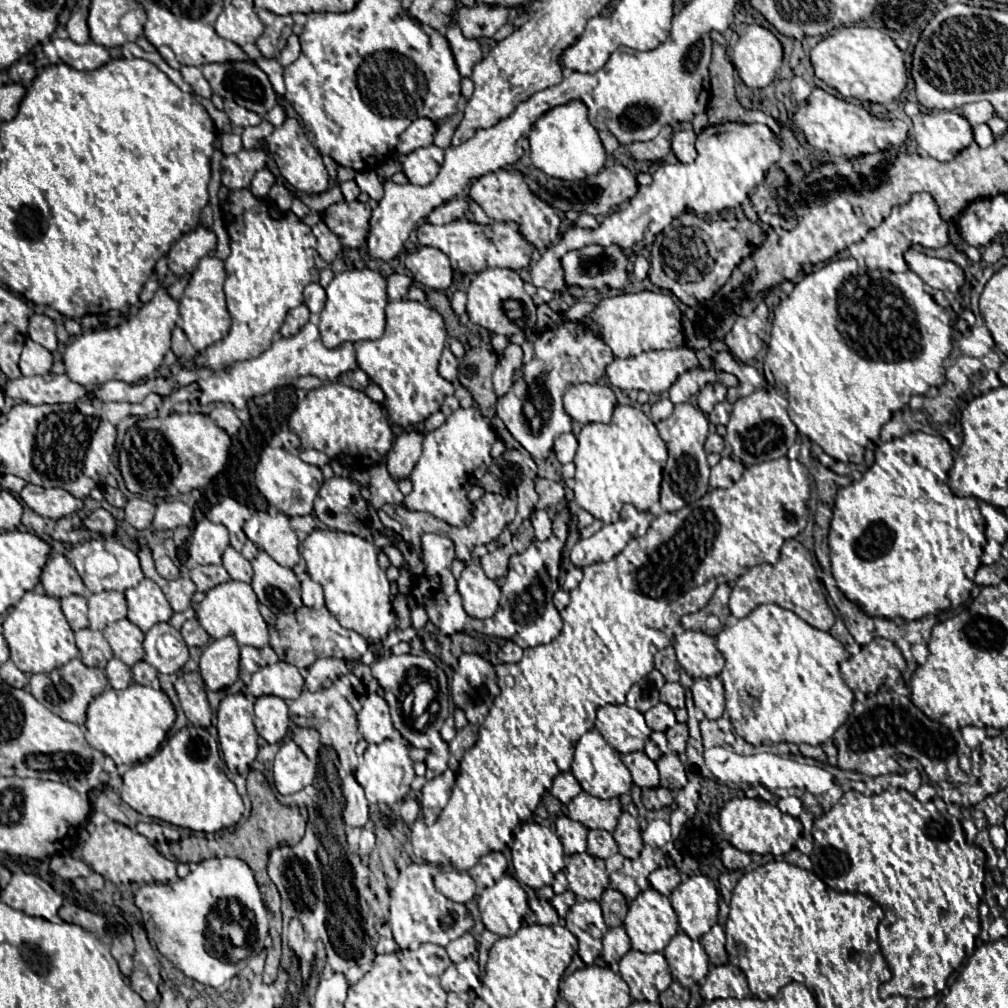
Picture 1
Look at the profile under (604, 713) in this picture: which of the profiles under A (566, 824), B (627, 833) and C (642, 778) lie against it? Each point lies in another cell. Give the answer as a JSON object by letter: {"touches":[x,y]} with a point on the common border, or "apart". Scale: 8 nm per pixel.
{"A":"apart","B":"apart","C":{"touches":[632,751]}}

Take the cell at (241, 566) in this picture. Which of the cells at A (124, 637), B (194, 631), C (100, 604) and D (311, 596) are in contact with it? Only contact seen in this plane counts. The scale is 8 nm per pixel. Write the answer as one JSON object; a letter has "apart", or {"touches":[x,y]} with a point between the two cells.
{"A":"apart","B":"apart","C":"apart","D":"apart"}

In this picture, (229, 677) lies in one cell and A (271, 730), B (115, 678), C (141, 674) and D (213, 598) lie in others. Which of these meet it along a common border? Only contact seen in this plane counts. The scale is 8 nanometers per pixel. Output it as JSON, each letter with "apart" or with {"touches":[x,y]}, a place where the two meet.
{"A":"apart","B":"apart","C":"apart","D":{"touches":[228,635]}}

